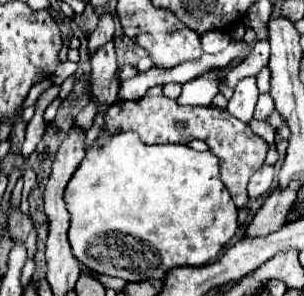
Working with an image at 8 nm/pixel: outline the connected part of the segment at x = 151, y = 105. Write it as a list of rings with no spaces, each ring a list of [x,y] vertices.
[[[165,95],[159,97],[143,97],[139,101],[117,101],[109,107],[105,113],[105,127],[101,135],[109,137],[121,131],[137,131],[139,137],[147,145],[155,143],[183,143],[187,145],[193,139],[201,139],[209,145],[209,151],[223,159],[221,167],[221,179],[223,185],[229,189],[233,203],[237,209],[243,209],[249,201],[247,197],[247,181],[259,165],[263,165],[267,155],[267,143],[253,135],[251,127],[233,115],[229,115],[225,109],[217,107],[181,107],[173,99],[167,99]]]

